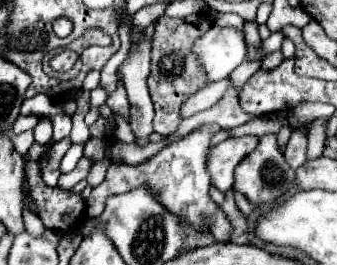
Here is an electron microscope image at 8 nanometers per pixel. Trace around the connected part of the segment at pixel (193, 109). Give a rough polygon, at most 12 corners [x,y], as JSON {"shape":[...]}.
{"shape":[[228,79],[210,83],[182,103],[182,119],[222,99]]}

